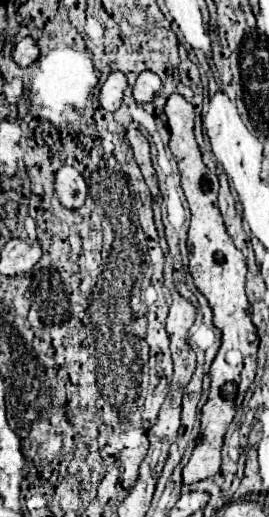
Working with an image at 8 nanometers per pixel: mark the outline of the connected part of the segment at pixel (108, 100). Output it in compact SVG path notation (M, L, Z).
M114 71L106 83L102 85L100 89L100 105L106 109L106 111L116 111L120 109L122 105L122 95L124 95L124 89L126 89L126 75L120 73L120 71Z

